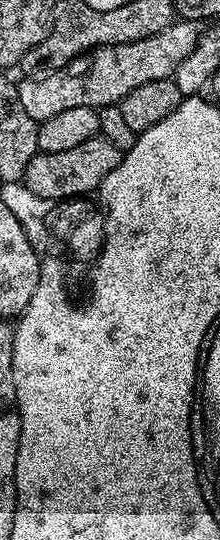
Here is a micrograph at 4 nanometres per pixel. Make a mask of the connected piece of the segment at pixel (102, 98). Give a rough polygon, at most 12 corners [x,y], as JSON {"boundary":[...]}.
{"boundary":[[195,21],[100,46],[19,83],[39,124],[66,108],[115,106],[172,78],[195,48]]}

